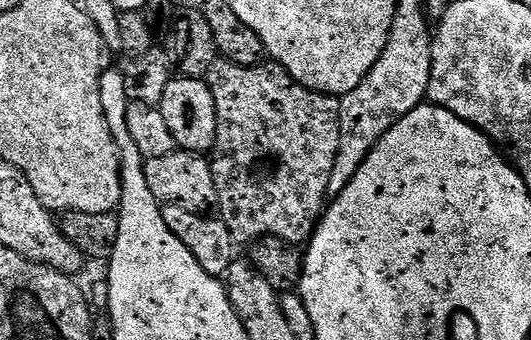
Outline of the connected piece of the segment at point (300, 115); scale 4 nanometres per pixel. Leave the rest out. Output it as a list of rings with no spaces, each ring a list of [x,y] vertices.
[[[217,57],[214,68],[210,68],[206,79],[209,88],[212,89],[214,104],[218,112],[218,132],[216,144],[210,154],[214,180],[218,188],[218,214],[224,219],[226,228],[230,228],[233,238],[237,240],[255,240],[258,238],[281,238],[287,242],[304,244],[311,239],[316,231],[316,226],[326,209],[326,203],[330,198],[332,185],[332,173],[338,156],[338,144],[340,143],[340,98],[330,94],[320,94],[316,90],[307,90],[298,80],[290,76],[285,66],[278,66],[271,60],[265,60],[259,66],[243,66],[234,64],[229,58]]]

